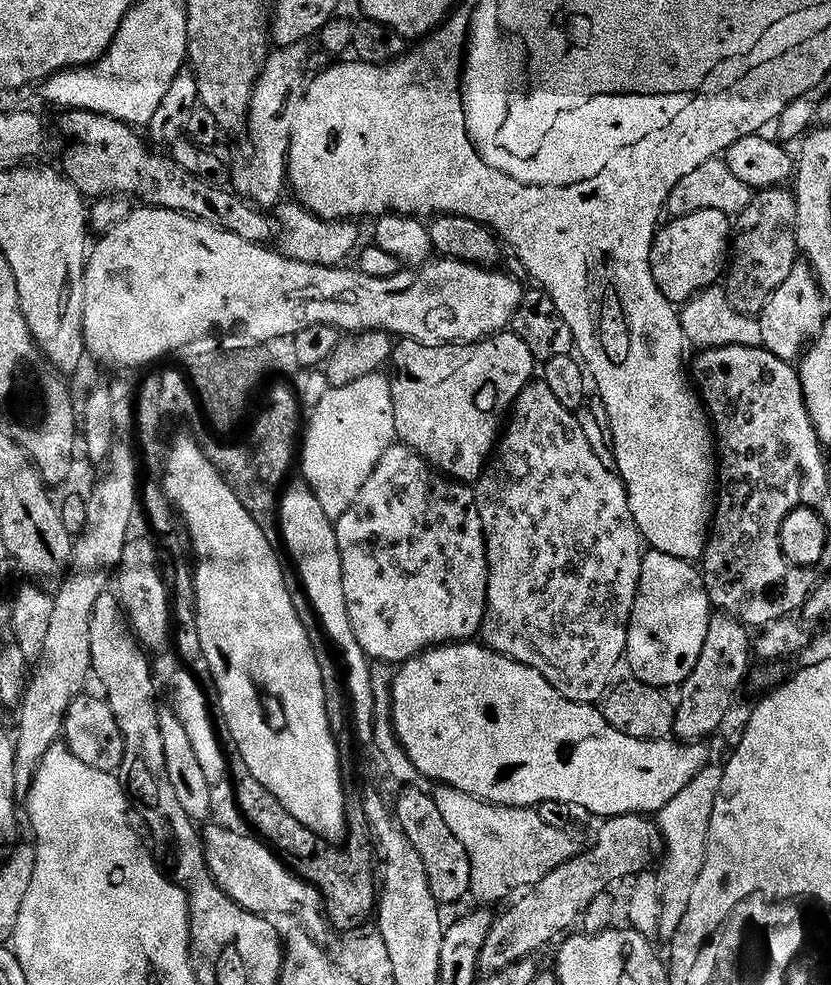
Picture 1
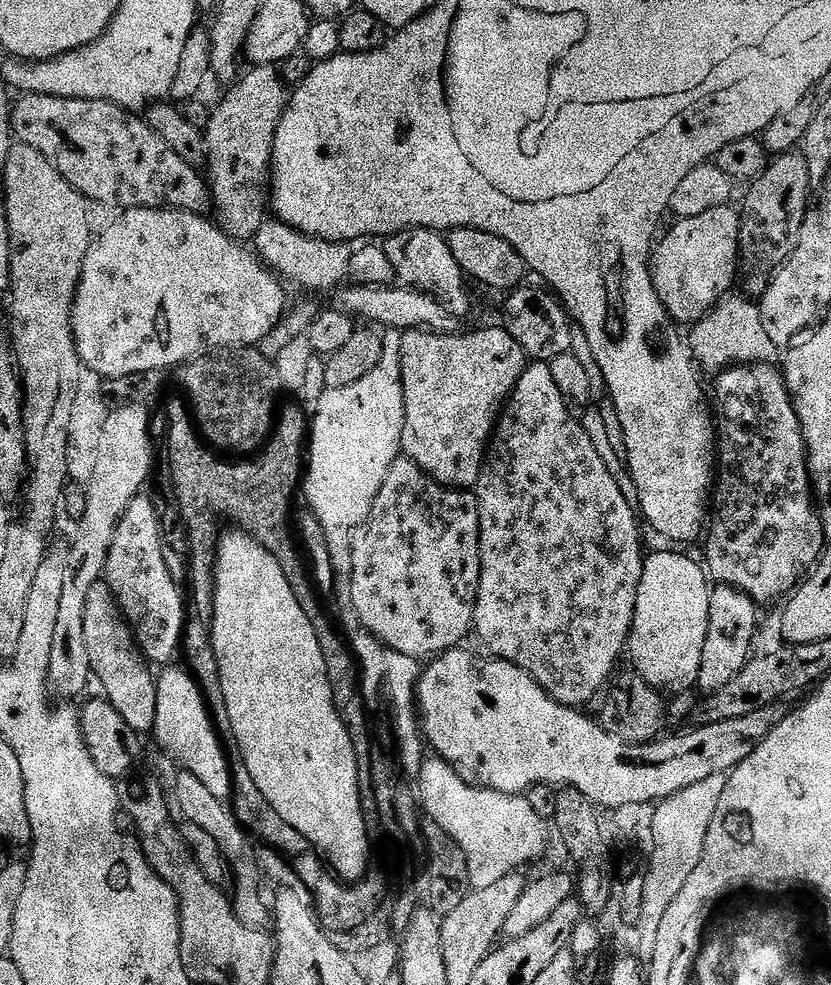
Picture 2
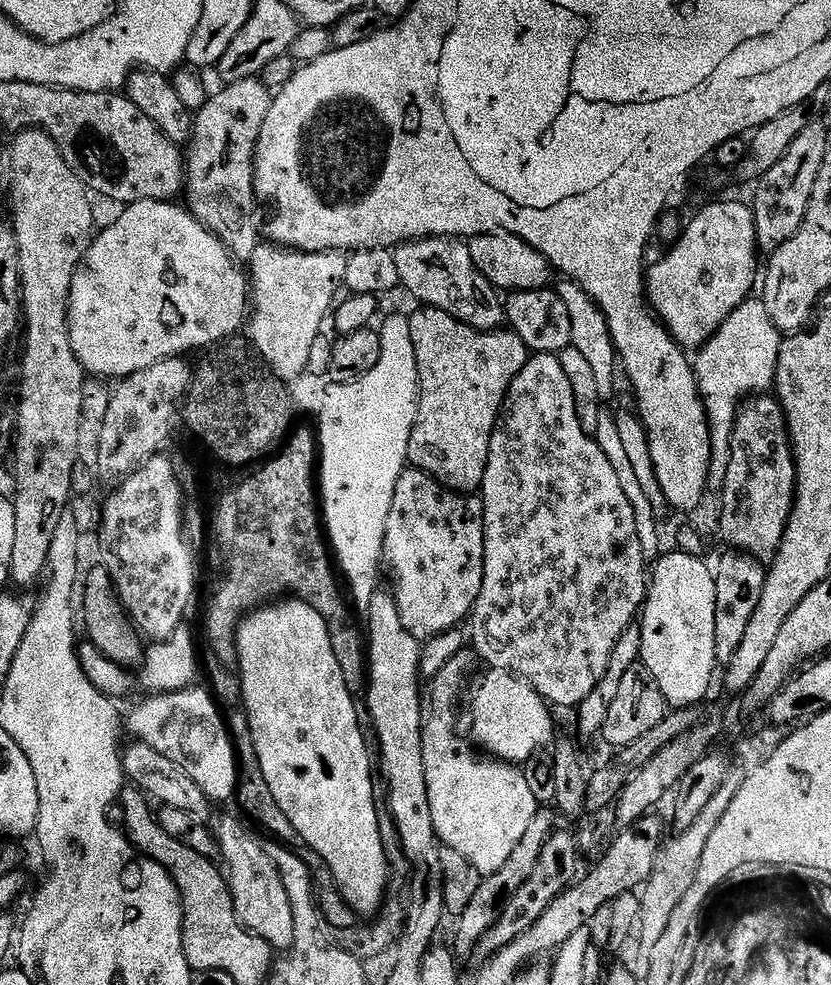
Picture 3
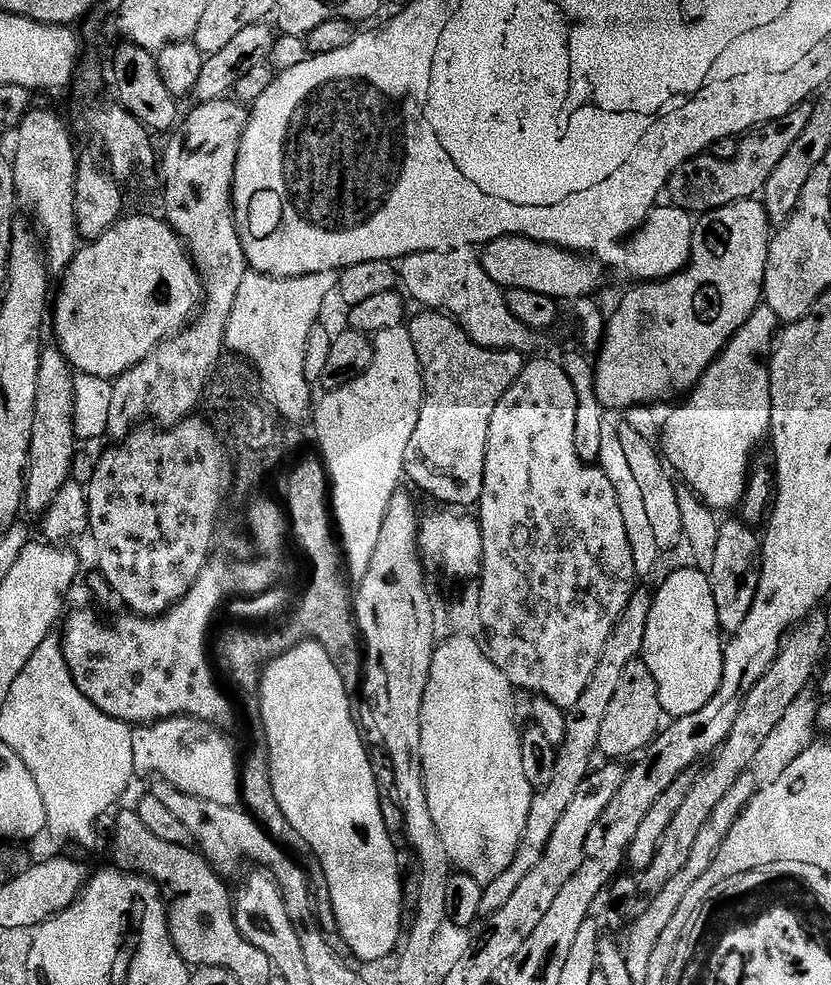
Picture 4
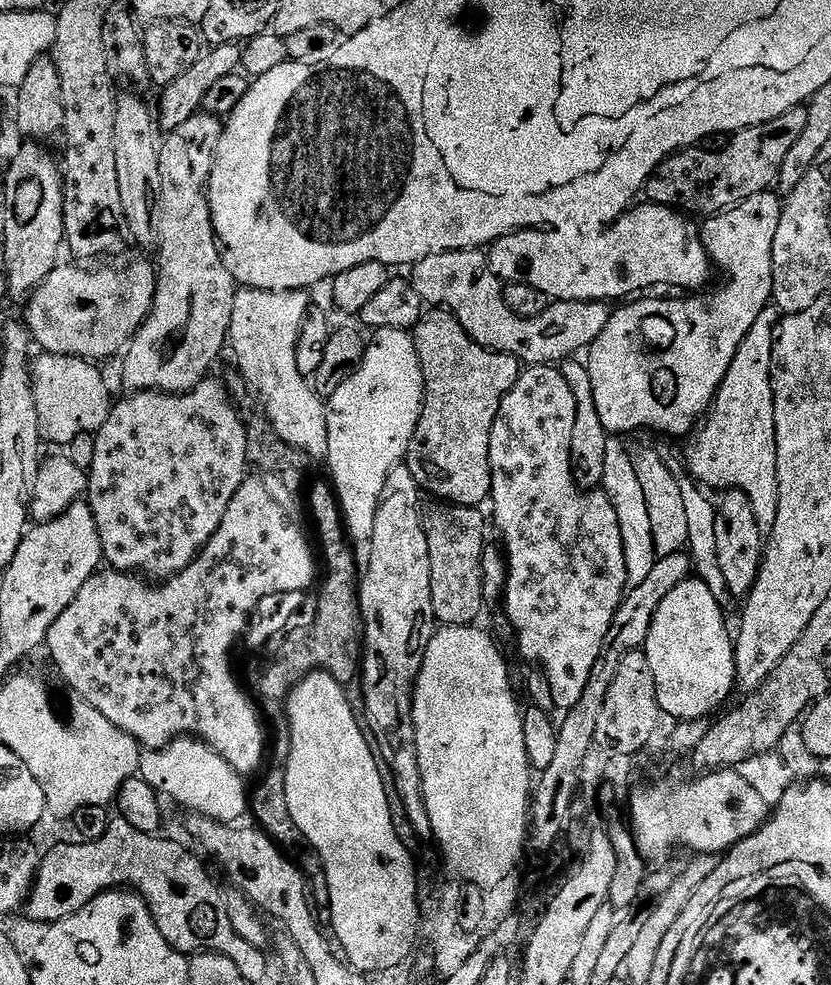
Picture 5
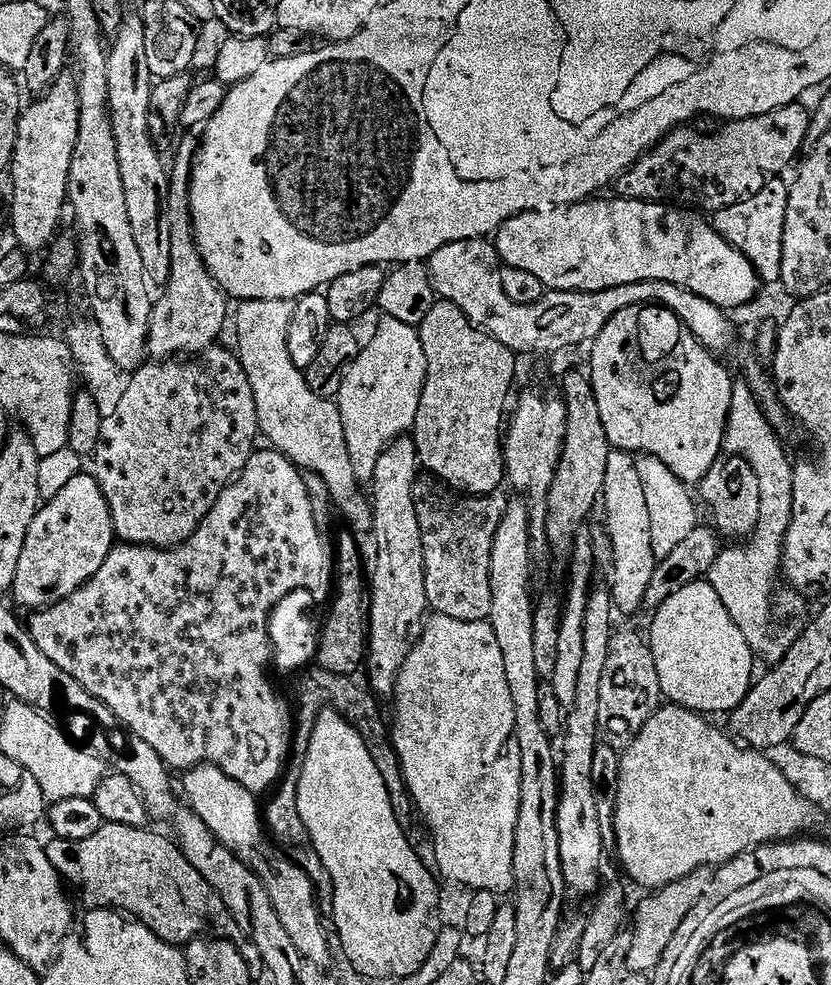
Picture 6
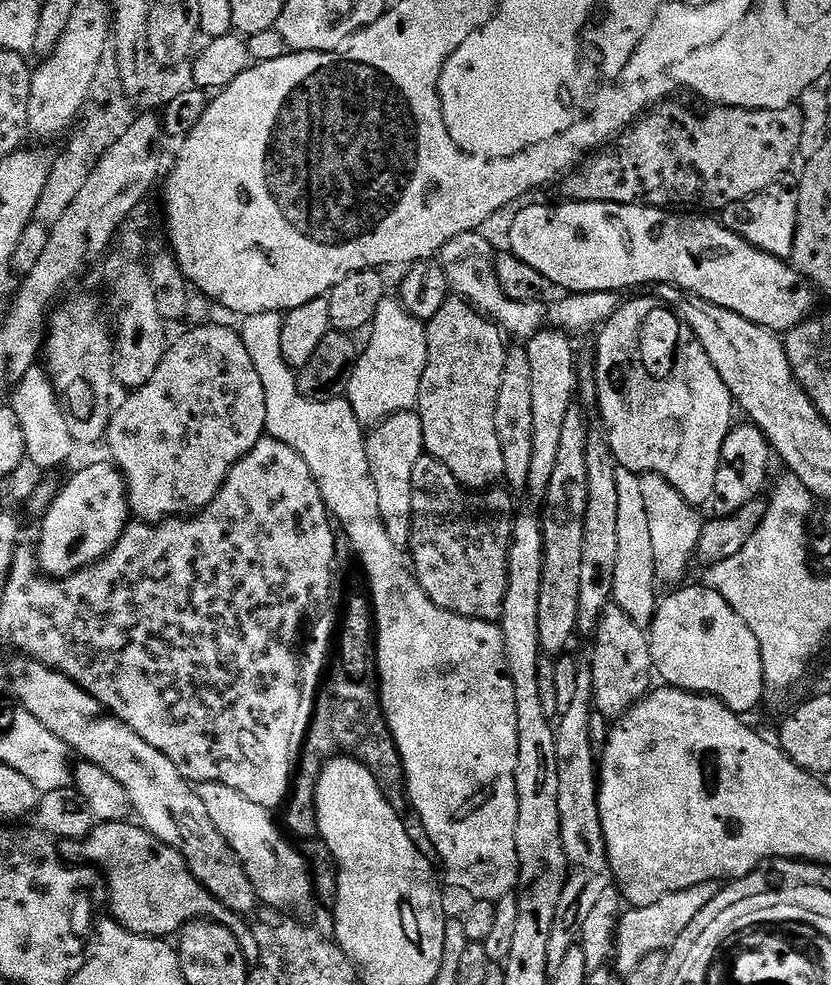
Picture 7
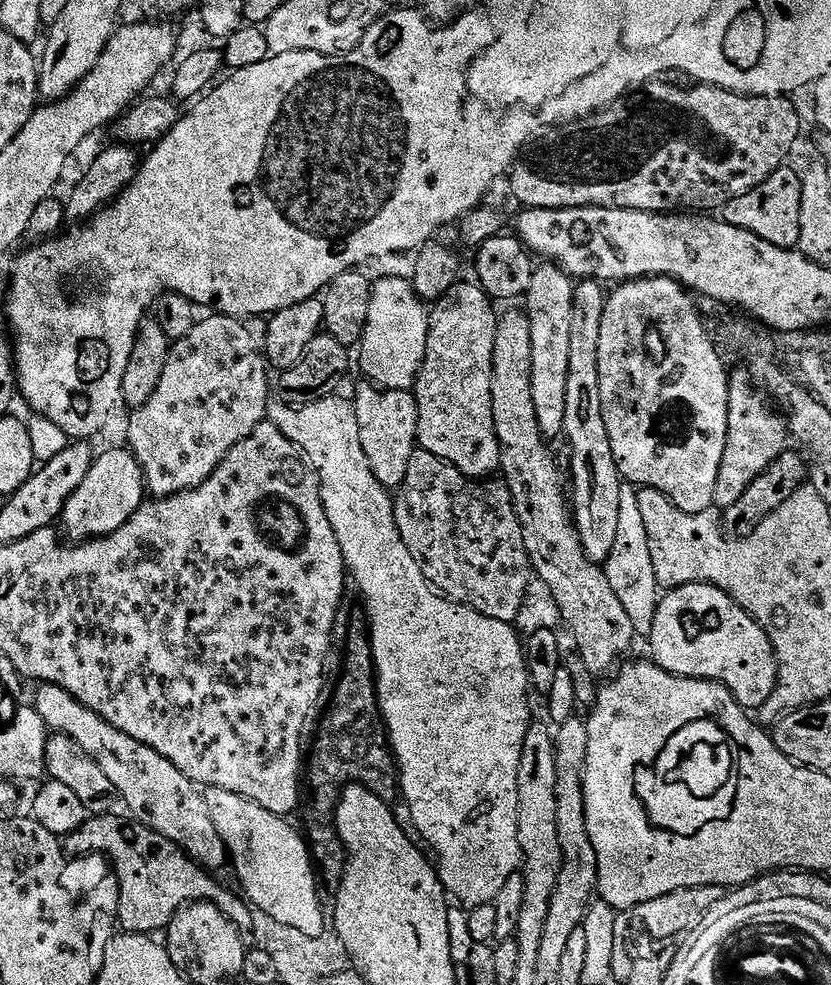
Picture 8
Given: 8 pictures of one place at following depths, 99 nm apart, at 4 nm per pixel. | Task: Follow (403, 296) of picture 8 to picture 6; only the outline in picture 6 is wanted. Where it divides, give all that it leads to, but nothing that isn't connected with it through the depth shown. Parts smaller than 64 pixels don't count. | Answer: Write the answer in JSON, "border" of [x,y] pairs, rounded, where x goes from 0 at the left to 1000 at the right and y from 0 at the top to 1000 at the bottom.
{"border":[[[466,323],[458,324],[452,338],[434,352],[421,380],[412,388],[408,400],[402,403],[412,420],[412,432],[416,437],[416,451],[421,457],[421,473],[434,489],[446,488],[455,465],[475,447],[490,444],[503,424],[503,412],[508,408],[508,396],[513,392],[513,359],[508,355],[508,343],[497,330]]]}

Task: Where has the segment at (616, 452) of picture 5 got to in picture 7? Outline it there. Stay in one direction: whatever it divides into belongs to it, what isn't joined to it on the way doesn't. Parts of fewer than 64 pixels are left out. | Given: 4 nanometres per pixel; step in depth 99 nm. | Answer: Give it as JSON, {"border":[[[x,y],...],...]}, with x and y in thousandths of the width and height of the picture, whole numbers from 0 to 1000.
{"border":[[[742,474],[744,481],[744,571],[740,574],[735,608],[768,635],[783,635],[792,616],[792,590],[787,579],[787,553],[782,550],[782,526],[777,526],[777,513],[773,510],[773,489],[764,479]]]}

